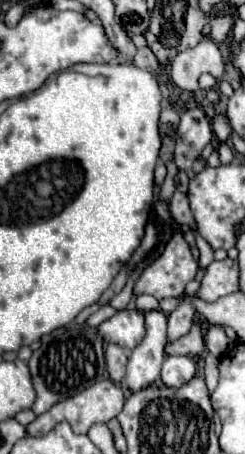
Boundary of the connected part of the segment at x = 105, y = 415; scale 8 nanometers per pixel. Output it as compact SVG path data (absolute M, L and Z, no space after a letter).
M99 380L95 382L91 388L85 388L83 392L79 392L77 396L71 396L59 404L55 404L51 410L47 410L45 414L37 416L35 422L31 422L27 426L27 434L29 436L43 436L43 434L49 434L59 422L69 422L71 428L79 434L87 434L87 430L97 424L97 422L109 422L111 418L115 418L121 408L123 408L123 402L125 402L125 396L123 396L123 390L119 384L115 384L113 380Z

